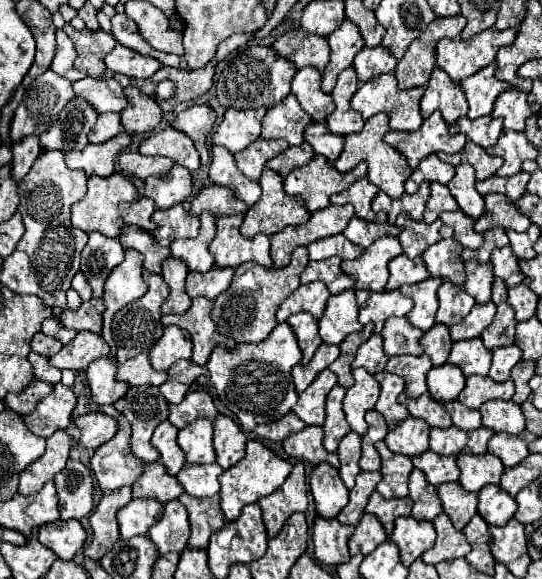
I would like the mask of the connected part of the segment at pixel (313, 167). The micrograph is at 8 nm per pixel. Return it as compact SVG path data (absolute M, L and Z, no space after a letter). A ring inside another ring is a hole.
M315 155L311 163L291 171L291 175L285 179L285 191L301 197L309 211L319 211L329 205L329 197L333 193L347 189L361 177L365 177L363 161L349 173L341 173L327 159Z

